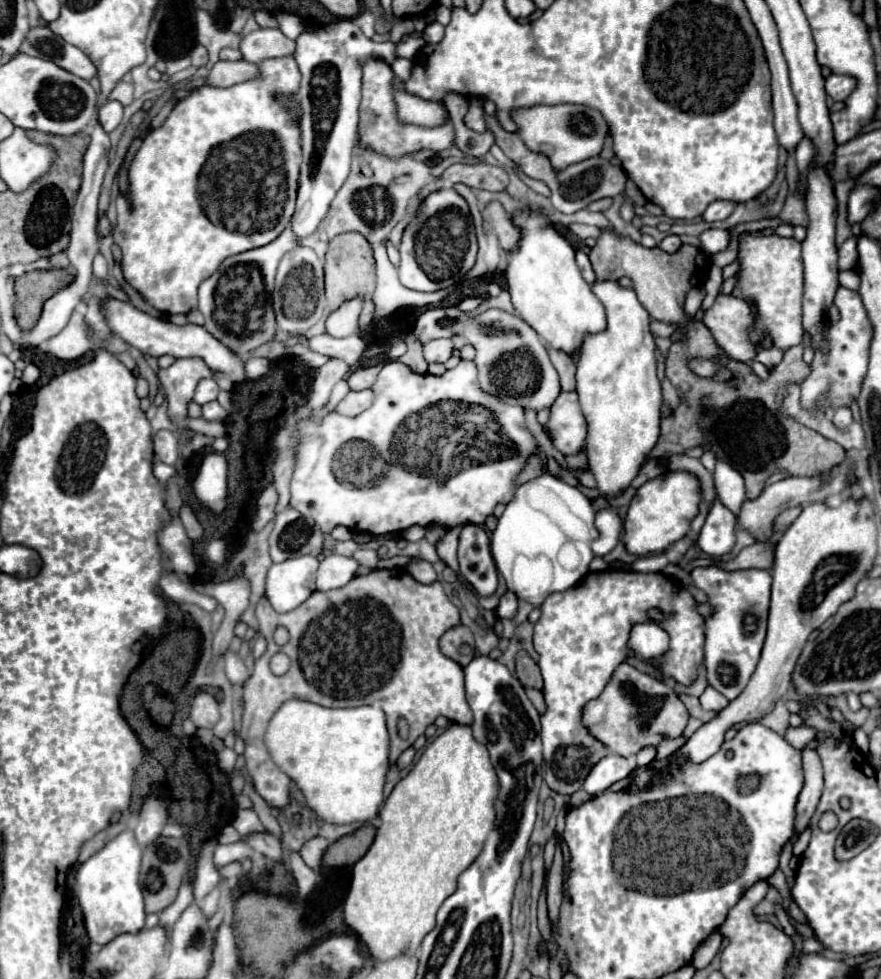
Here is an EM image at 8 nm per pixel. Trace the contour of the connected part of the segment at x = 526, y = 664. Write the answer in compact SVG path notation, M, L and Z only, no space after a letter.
M519 651L517 657L515 657L515 673L517 673L517 679L523 687L533 687L533 689L543 689L543 679L541 679L541 671L537 667L537 663L529 657L527 651Z

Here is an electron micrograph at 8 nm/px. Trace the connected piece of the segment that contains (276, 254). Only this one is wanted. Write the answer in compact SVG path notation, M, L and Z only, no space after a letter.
M291 225L285 227L285 231L271 243L237 253L233 257L227 257L219 269L201 283L199 287L199 311L205 317L205 329L217 337L225 347L231 349L235 355L245 355L259 345L269 345L267 359L279 359L283 355L291 353L291 345L277 341L277 323L273 313L273 281L275 271L281 261L281 257L299 245L297 235L291 231Z

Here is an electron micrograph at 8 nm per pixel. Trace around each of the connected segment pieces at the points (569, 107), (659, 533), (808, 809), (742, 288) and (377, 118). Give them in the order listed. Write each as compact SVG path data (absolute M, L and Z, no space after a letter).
M559 103L559 105L519 107L519 109L513 109L511 117L517 125L515 135L525 143L529 151L549 157L555 171L561 171L573 163L581 163L585 159L597 157L607 137L607 125L601 113L585 105Z
M669 471L647 481L643 487L637 489L627 511L625 519L627 551L635 555L659 553L665 551L671 543L683 539L691 529L691 521L699 513L699 503L701 503L699 481L695 475L687 471Z
M803 749L803 771L805 783L795 807L795 835L801 835L807 829L811 815L815 813L815 807L823 793L823 767L815 749Z
M747 235L739 237L739 263L737 285L733 295L745 301L755 301L757 319L751 329L751 339L761 341L765 331L773 337L773 345L787 351L803 341L801 325L801 297L803 297L803 261L801 243L779 235Z
M371 59L363 65L363 101L361 101L361 143L385 153L389 157L401 157L401 153L411 153L419 149L433 149L441 151L453 145L453 123L447 121L443 127L437 129L421 129L417 125L401 125L397 121L397 113L393 109L393 95L391 95L391 67L385 61Z

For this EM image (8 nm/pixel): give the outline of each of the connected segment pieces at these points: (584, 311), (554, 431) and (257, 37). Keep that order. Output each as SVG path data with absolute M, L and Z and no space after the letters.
M519 211L513 221L521 231L519 249L511 253L505 271L513 307L541 335L547 347L573 355L575 351L581 351L583 339L589 333L605 331L605 309L591 291L591 285L581 277L581 271L575 265L573 247L545 221L543 215L523 215L523 211Z
M559 393L551 405L545 433L551 437L555 449L563 455L577 455L585 443L587 425L579 407L577 393Z
M259 29L241 39L243 59L249 63L263 63L265 59L287 57L295 53L295 41L285 37L279 29Z

